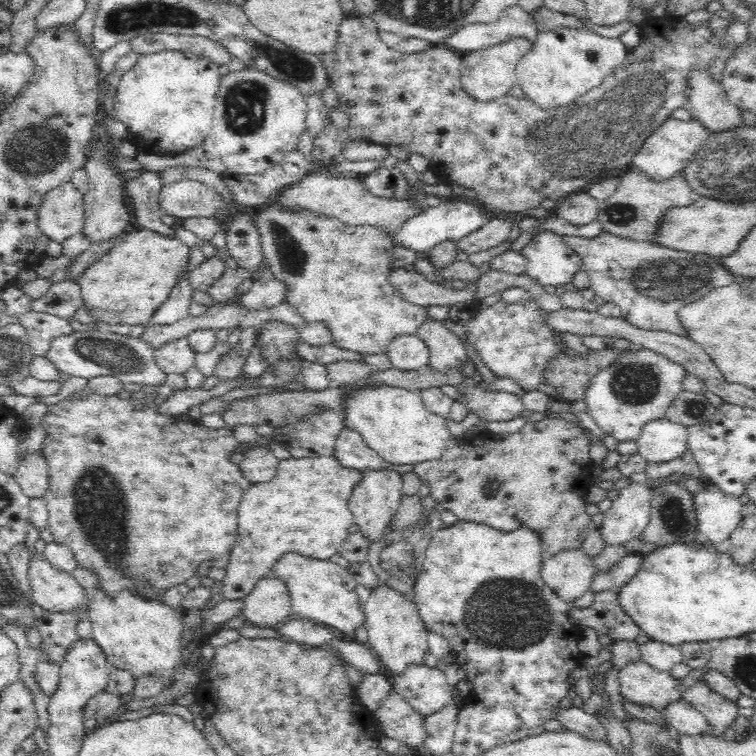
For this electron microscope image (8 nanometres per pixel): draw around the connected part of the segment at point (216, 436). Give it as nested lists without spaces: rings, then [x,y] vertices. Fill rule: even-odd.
[[[88,387],[49,406],[47,415],[41,420],[40,425],[47,432],[40,453],[43,454],[49,466],[49,490],[46,492],[45,499],[48,503],[48,524],[53,534],[53,542],[69,546],[78,566],[98,576],[98,589],[102,589],[108,596],[116,596],[122,590],[129,590],[140,598],[162,601],[162,596],[168,588],[196,576],[196,570],[202,562],[212,558],[217,559],[234,548],[239,534],[239,504],[244,492],[252,486],[252,482],[242,474],[240,467],[229,459],[240,443],[230,427],[212,429],[193,419],[184,421],[180,417],[160,414],[154,405],[146,406],[133,398],[122,399],[116,395],[101,395]]]

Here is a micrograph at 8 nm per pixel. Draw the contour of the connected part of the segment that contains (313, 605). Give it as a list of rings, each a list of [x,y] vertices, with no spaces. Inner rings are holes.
[[[287,552],[271,570],[271,576],[283,580],[289,590],[291,610],[293,617],[314,621],[319,624],[326,624],[337,628],[344,634],[355,634],[356,628],[365,624],[365,614],[361,602],[356,594],[357,582],[349,571],[340,565],[331,562],[329,559],[320,560],[311,556],[304,556],[298,552]]]

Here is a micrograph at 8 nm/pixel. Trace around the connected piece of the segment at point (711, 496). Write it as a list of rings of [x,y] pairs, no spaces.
[[[714,488],[693,494],[693,497],[701,536],[710,540],[710,544],[728,540],[743,517],[739,499]]]

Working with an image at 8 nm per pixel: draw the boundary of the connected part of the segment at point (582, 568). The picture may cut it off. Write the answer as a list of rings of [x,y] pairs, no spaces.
[[[581,548],[562,550],[556,556],[544,559],[541,572],[543,581],[569,604],[590,590],[597,574],[593,559]]]

